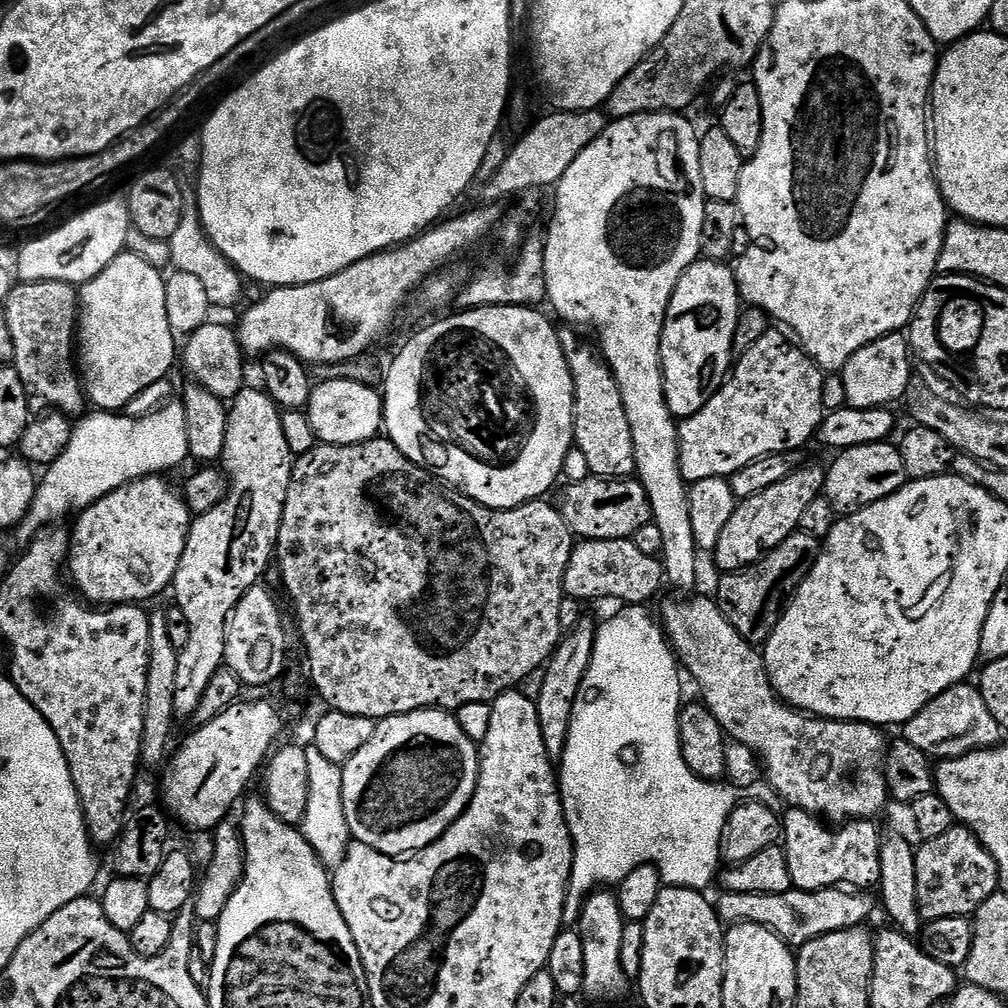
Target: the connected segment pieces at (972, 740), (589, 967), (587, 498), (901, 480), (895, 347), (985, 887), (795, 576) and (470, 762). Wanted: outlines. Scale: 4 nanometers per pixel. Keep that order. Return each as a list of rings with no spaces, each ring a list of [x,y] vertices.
[[[967,682],[955,684],[950,690],[938,694],[914,718],[910,718],[907,724],[903,725],[902,736],[910,742],[910,746],[918,746],[929,758],[951,758],[954,756],[965,756],[968,752],[977,752],[980,748],[991,748],[1002,740],[1002,729],[1000,723],[990,714],[986,702],[982,698],[979,687],[973,686]]]
[[[597,890],[584,902],[580,911],[578,931],[586,950],[586,978],[583,995],[592,1000],[620,1000],[628,992],[630,978],[622,970],[622,930],[624,915],[615,895],[608,890]]]
[[[589,475],[587,480],[568,484],[565,489],[558,507],[573,537],[580,540],[631,540],[652,519],[652,507],[639,479]]]
[[[895,443],[867,444],[845,448],[824,474],[823,496],[834,506],[837,514],[857,512],[874,502],[882,502],[909,481],[906,466],[902,466],[902,454]]]
[[[891,332],[888,336],[862,346],[862,350],[853,354],[843,372],[839,373],[846,386],[847,407],[887,408],[895,405],[895,400],[903,401],[914,380],[911,363],[910,345],[900,332]]]
[[[953,826],[942,838],[923,841],[916,848],[918,906],[920,919],[927,922],[955,916],[971,917],[1000,888],[1000,867],[971,830]]]
[[[797,530],[790,533],[781,544],[774,546],[774,550],[770,550],[757,564],[719,577],[720,585],[716,588],[714,599],[724,617],[730,622],[730,626],[734,626],[734,630],[738,630],[738,634],[742,634],[742,638],[748,644],[767,644],[770,634],[780,620],[782,605],[808,577],[821,547],[821,541]]]
[[[419,708],[417,712],[411,712],[405,716],[391,716],[377,723],[374,734],[354,758],[350,758],[342,765],[342,806],[346,810],[346,822],[351,839],[358,844],[365,844],[374,850],[378,850],[383,856],[407,857],[413,852],[421,852],[426,846],[430,846],[437,838],[448,829],[453,822],[464,812],[464,807],[470,802],[470,798],[476,789],[476,779],[480,773],[480,754],[478,746],[458,726],[455,715],[451,711],[439,708]]]

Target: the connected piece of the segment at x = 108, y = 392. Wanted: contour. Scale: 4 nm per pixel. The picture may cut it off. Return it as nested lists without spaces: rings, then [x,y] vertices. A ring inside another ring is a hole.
[[[123,251],[119,256],[114,258],[114,262],[110,262],[110,266],[106,266],[106,270],[102,270],[102,274],[98,274],[87,284],[83,285],[78,292],[78,375],[80,383],[84,385],[84,394],[89,401],[96,403],[97,409],[105,412],[119,413],[124,410],[127,405],[140,394],[146,387],[151,386],[159,379],[169,375],[172,363],[178,360],[178,337],[175,332],[170,330],[170,318],[166,318],[166,286],[164,285],[165,277],[162,275],[161,269],[150,266],[150,262],[146,262],[142,258],[138,258],[130,251]]]

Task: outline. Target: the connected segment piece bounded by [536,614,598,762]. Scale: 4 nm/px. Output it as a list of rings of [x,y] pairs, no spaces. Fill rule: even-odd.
[[[588,614],[581,615],[578,626],[574,626],[561,639],[560,644],[552,652],[552,657],[544,665],[542,694],[536,701],[538,710],[538,726],[542,726],[542,742],[546,742],[546,754],[553,762],[564,757],[566,738],[572,721],[572,707],[578,698],[578,690],[586,678],[586,670],[590,666],[590,658],[594,654],[597,621],[592,621]]]

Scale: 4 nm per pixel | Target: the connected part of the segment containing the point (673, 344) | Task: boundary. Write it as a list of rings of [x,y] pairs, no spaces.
[[[703,258],[697,260],[684,271],[670,298],[670,306],[666,310],[664,329],[660,339],[660,369],[664,375],[666,402],[673,416],[677,418],[698,414],[698,410],[706,406],[706,402],[729,375],[730,365],[734,360],[732,350],[734,330],[738,326],[742,301],[736,285],[735,271],[731,267],[727,268],[728,266],[727,263],[718,260]]]

